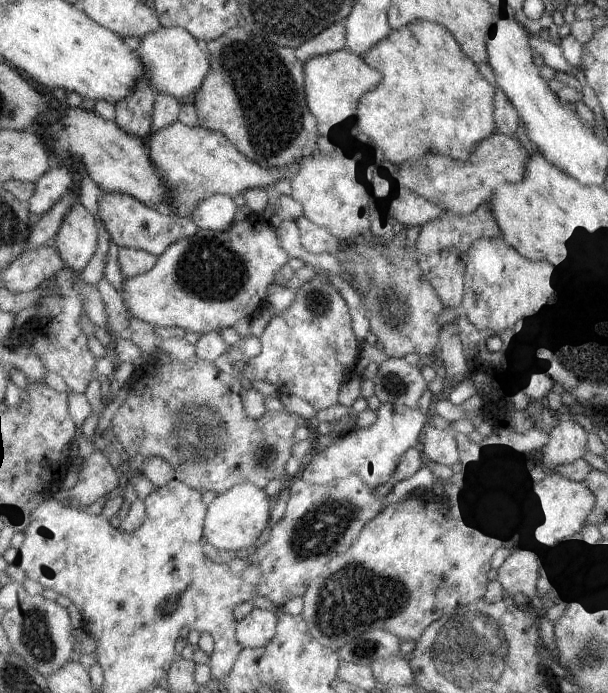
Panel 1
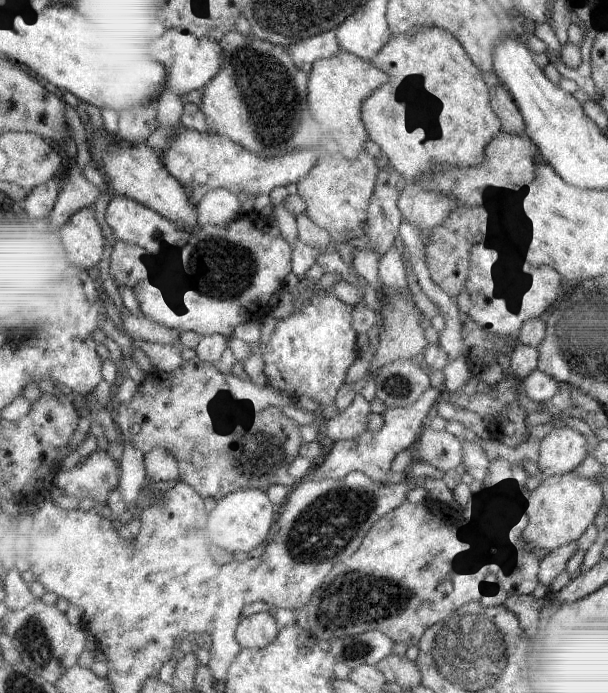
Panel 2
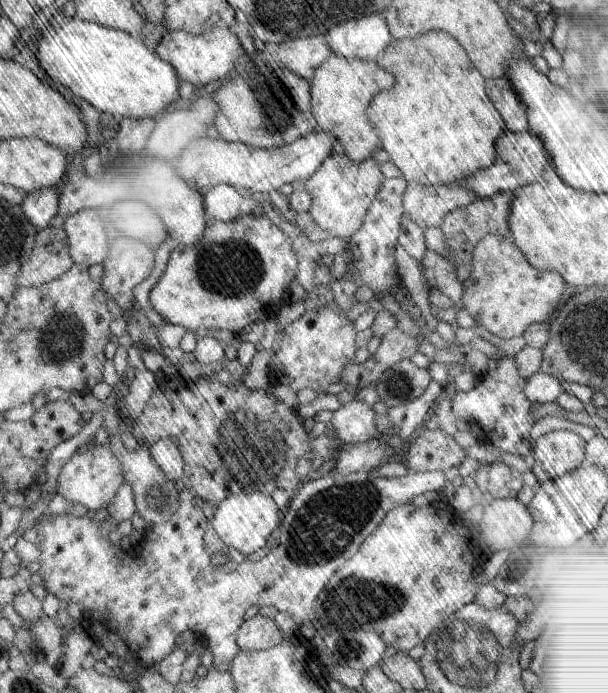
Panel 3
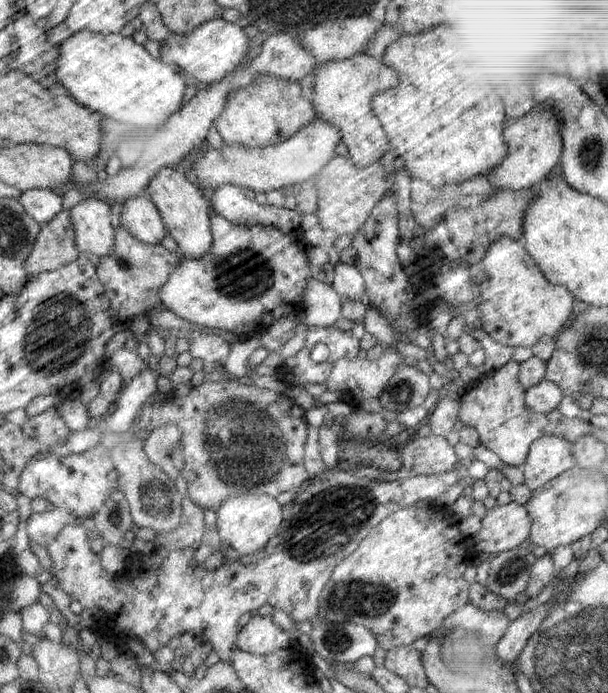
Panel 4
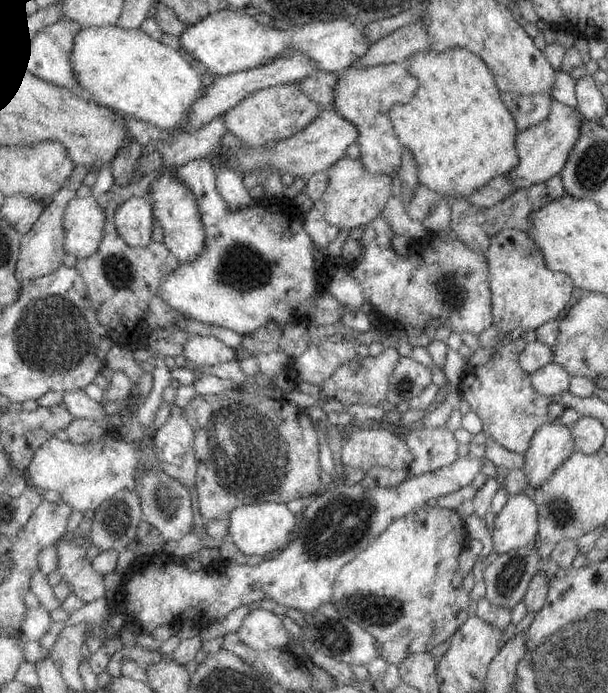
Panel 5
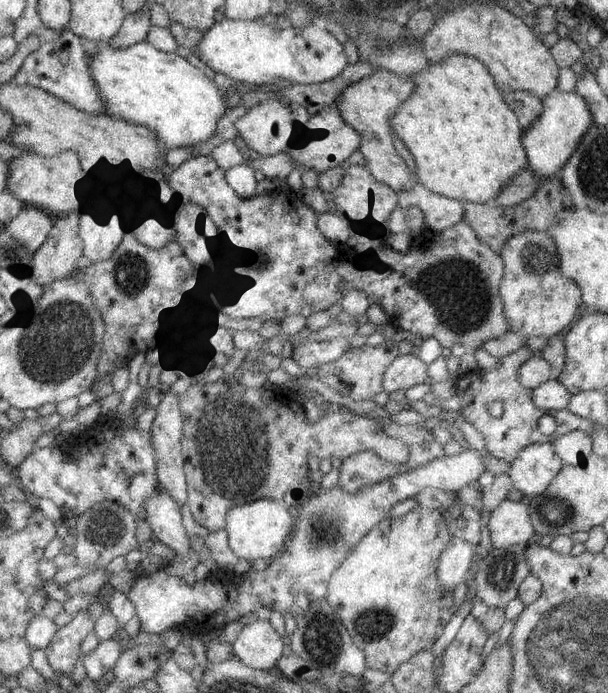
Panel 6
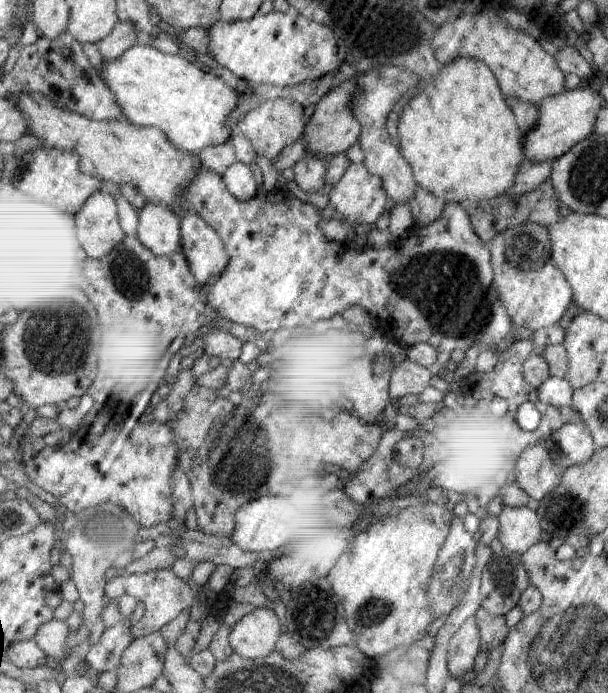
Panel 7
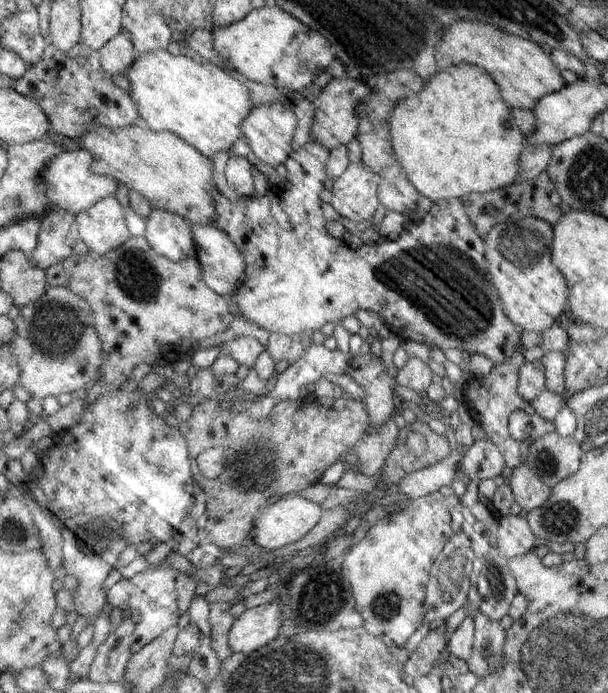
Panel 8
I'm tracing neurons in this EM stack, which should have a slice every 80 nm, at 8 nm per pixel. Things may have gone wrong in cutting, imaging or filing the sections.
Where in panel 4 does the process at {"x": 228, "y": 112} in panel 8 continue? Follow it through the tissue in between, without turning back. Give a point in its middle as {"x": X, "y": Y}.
{"x": 109, "y": 76}

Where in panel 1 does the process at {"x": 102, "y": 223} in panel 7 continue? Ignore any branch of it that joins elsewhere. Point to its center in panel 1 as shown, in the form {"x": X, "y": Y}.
{"x": 76, "y": 240}

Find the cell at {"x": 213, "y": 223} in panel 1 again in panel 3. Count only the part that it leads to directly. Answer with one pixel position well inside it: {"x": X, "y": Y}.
{"x": 224, "y": 203}

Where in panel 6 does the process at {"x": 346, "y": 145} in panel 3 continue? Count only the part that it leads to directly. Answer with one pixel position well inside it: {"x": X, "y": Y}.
{"x": 366, "y": 106}

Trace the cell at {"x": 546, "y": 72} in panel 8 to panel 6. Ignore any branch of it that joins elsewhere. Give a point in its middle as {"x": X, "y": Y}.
{"x": 519, "y": 63}

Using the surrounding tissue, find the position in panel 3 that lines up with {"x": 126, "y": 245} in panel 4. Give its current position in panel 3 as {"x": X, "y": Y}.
{"x": 123, "y": 248}

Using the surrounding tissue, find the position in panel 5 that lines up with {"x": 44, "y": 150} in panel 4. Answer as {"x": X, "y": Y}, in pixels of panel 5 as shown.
{"x": 38, "y": 148}

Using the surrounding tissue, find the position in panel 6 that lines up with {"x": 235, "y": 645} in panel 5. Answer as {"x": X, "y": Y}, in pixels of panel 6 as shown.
{"x": 235, "y": 658}

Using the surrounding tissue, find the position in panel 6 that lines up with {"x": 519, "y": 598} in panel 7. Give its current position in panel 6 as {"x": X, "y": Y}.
{"x": 516, "y": 593}

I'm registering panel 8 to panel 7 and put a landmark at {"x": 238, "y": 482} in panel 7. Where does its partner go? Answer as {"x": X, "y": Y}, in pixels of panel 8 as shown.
{"x": 253, "y": 486}

